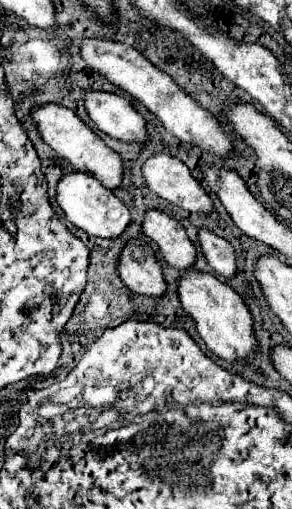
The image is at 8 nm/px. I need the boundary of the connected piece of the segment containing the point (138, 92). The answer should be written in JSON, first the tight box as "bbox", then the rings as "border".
{"bbox":[81,38,231,156],"border":[[[83,38],[81,40],[81,56],[87,66],[107,78],[113,86],[129,92],[141,106],[145,106],[153,116],[161,120],[167,132],[181,138],[183,142],[195,144],[203,150],[211,150],[219,156],[227,156],[231,152],[231,138],[223,132],[219,120],[203,110],[197,102],[193,102],[173,80],[169,74],[155,68],[141,52],[133,46],[109,40],[109,38]]]}

